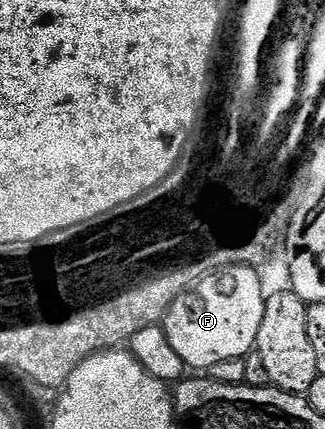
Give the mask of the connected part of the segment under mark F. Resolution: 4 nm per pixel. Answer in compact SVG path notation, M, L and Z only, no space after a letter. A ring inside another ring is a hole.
M227 267L185 291L172 304L164 326L168 342L187 368L209 369L212 365L220 365L220 361L245 359L255 350L254 342L260 333L260 321L264 321L267 297L258 275L261 274L252 267Z

